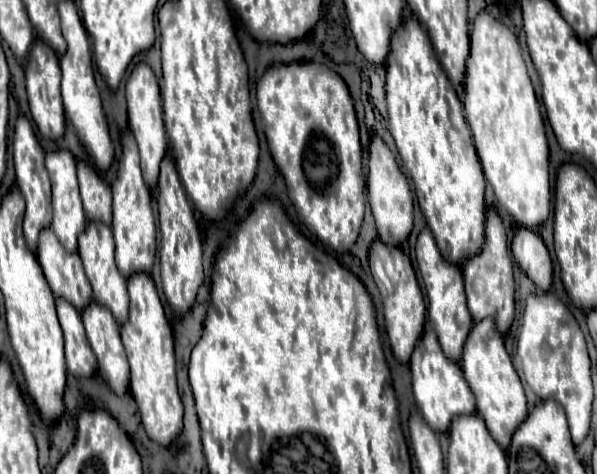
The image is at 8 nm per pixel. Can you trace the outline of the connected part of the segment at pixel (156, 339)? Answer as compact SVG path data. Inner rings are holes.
M147 272L129 276L129 320L121 326L121 340L127 350L131 366L131 394L139 406L141 422L147 436L161 444L169 446L183 428L183 404L177 388L177 360L175 360L175 342L173 330L165 316L165 308L157 294L157 286Z

